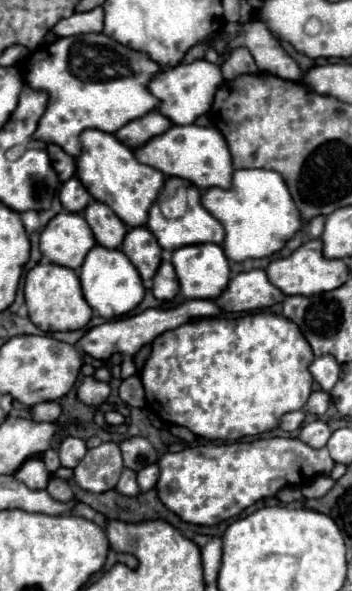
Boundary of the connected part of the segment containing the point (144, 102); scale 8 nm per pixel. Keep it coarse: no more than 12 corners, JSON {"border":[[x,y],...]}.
{"border":[[102,32],[30,56],[50,94],[34,138],[78,158],[80,134],[114,134],[158,108],[160,66]]}

